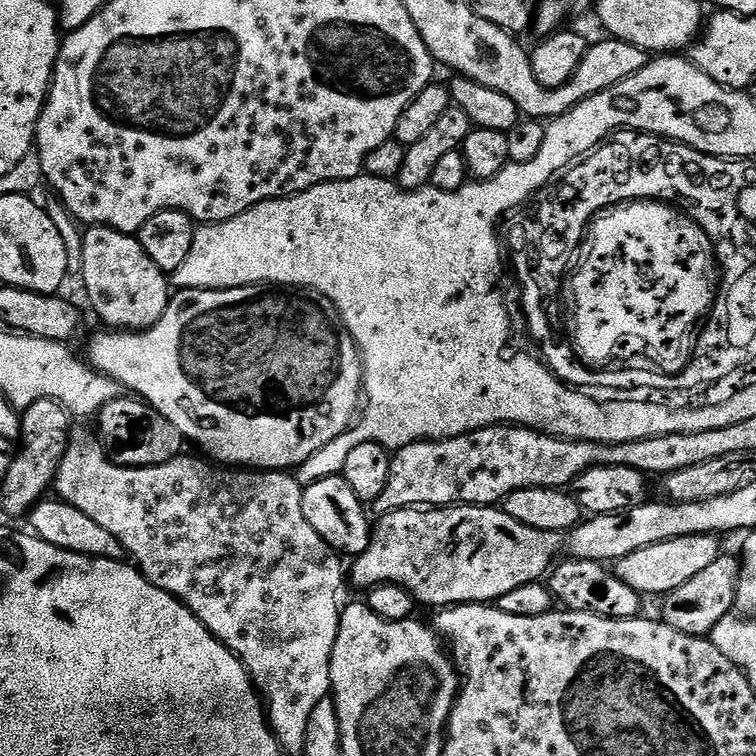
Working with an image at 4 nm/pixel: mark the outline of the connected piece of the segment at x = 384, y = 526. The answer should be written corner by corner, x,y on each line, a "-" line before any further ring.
432,506
427,510
403,508
381,515
377,520
380,521
377,524
375,521
371,529
367,550
351,561
351,583
353,580
361,590
375,588
378,584
400,584
421,605
436,604
437,609
453,604
496,602
518,587
547,577
554,561
561,555
559,552
563,550
564,538
567,537
564,532
543,532
522,526
522,522
514,522
510,514
496,506

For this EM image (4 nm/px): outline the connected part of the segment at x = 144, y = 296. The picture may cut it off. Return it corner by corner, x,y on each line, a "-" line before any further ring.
101,224
84,232
84,249
78,268
84,271
84,288
92,308
112,330
152,328
162,318
170,299
169,277
142,250
139,239

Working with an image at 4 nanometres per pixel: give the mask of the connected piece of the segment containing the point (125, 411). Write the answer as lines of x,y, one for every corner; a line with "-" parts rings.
122,394
114,402
110,402
98,414
100,420
99,443
108,458
123,468
149,468
165,464
185,451
184,435
158,410
154,410
145,401
132,394

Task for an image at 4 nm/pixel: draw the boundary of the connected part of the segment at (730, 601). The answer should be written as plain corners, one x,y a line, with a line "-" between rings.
721,554
706,570
699,571
690,581
663,597
663,623
682,634
707,637
714,630
714,626
718,626
718,622
735,609
739,577
739,559
735,555
732,557

